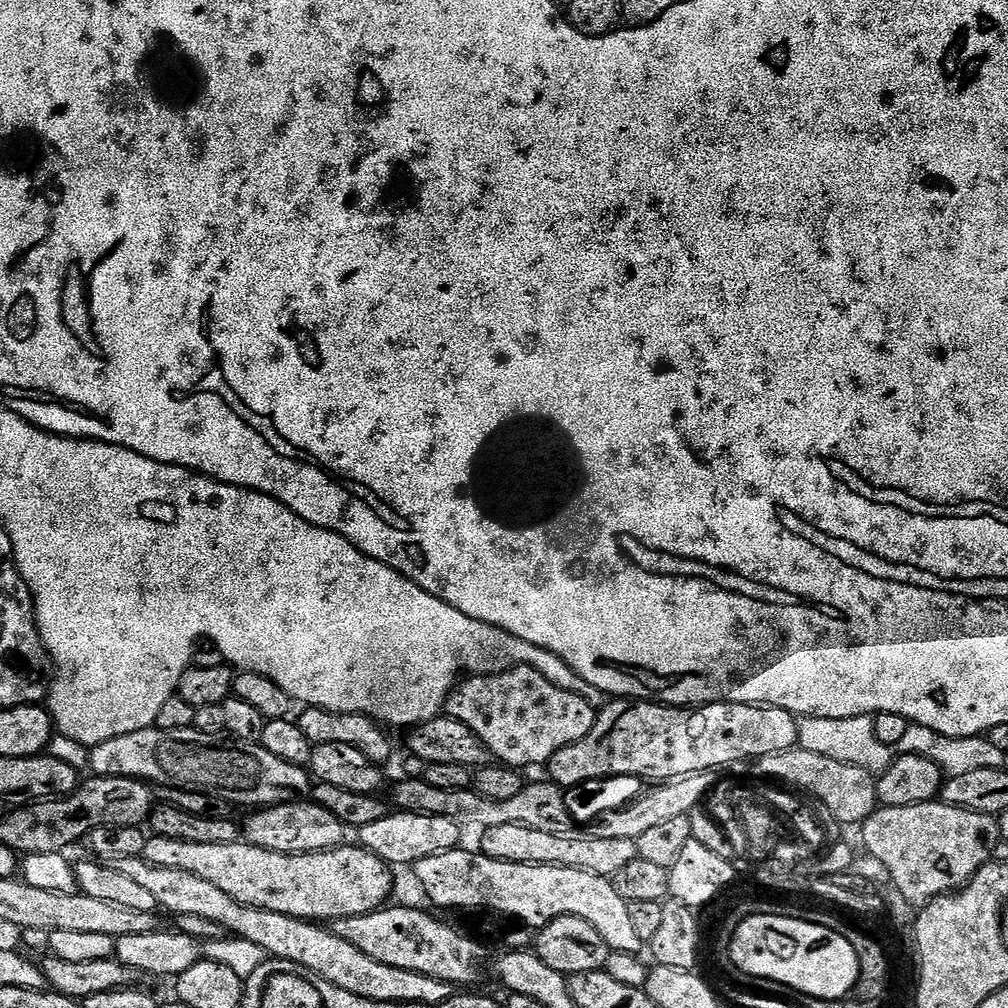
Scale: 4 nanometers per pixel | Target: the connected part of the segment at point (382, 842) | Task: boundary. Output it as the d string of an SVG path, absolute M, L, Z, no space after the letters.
M392 810L387 816L378 818L378 822L370 822L370 826L358 829L358 836L359 843L378 858L382 858L385 864L415 866L422 858L430 858L434 854L461 847L460 832L462 833L462 825L445 816Z

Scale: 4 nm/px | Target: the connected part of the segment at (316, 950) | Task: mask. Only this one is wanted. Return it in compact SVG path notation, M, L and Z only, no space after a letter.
M138 856L119 861L118 867L132 881L146 886L147 892L154 894L157 905L172 912L173 917L194 914L194 918L206 918L225 933L235 934L246 942L254 942L254 946L262 946L269 957L306 966L306 970L314 970L314 974L326 978L326 982L334 982L334 986L350 990L350 994L358 994L358 998L370 998L374 1002L394 1002L397 1006L439 1006L454 991L454 985L450 982L442 982L414 970L398 970L398 966L386 966L386 962L374 962L374 958L362 954L358 946L350 946L346 938L338 938L338 934L334 934L331 927L323 923L299 920L274 910L246 906L230 898L230 894L218 890L218 886L206 882L206 878L198 878L198 874L186 874L186 870L166 870L166 866L147 864Z

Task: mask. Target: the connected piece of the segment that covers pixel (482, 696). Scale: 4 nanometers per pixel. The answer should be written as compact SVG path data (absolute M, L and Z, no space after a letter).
M518 664L495 674L472 674L461 679L453 688L446 701L447 715L466 722L474 734L488 747L489 753L499 763L517 770L532 768L535 764L547 765L548 760L558 750L586 738L596 721L597 709L592 708L578 694L570 694L554 686L538 670L525 664Z

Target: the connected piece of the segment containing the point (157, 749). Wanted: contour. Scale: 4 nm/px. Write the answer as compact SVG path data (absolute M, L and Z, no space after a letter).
M158 727L143 728L134 734L110 738L91 749L91 771L97 776L132 776L135 780L151 782L156 786L177 788L187 792L201 792L227 800L229 805L245 804L248 810L269 808L271 804L300 802L310 792L310 772L307 767L282 762L261 744L248 744L235 738L217 738L202 734L195 728L162 730Z

